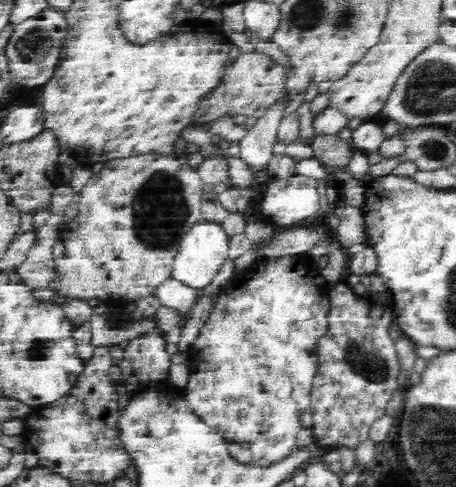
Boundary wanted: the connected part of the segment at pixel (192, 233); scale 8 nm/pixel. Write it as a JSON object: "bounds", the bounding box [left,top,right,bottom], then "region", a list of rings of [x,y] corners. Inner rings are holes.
{"bounds":[171,221,229,290],"region":[[[199,221],[186,234],[183,234],[178,252],[173,256],[171,277],[194,290],[206,288],[218,276],[218,270],[226,258],[229,258],[229,238],[221,225]]]}

